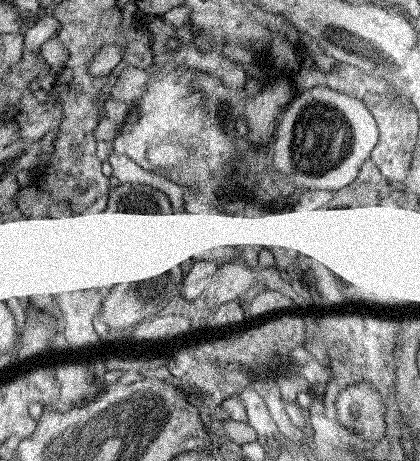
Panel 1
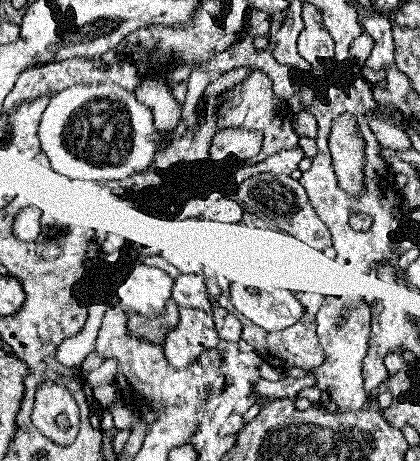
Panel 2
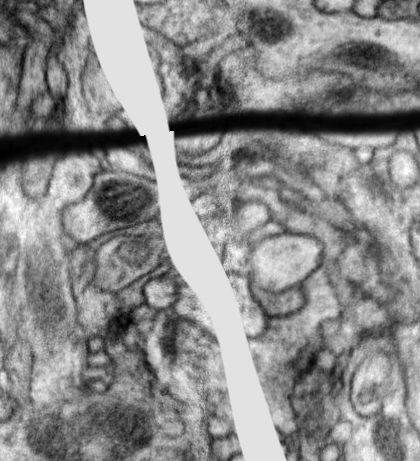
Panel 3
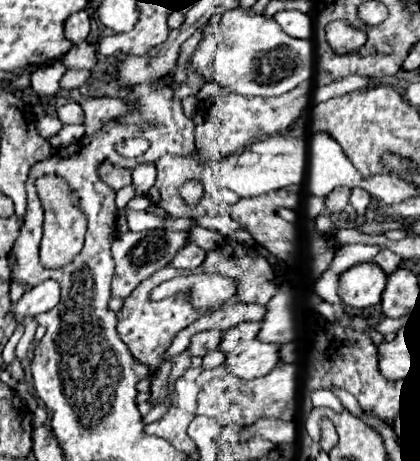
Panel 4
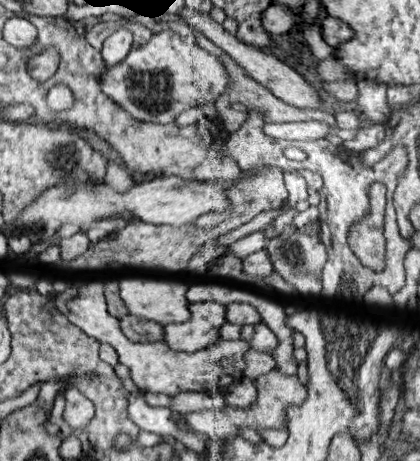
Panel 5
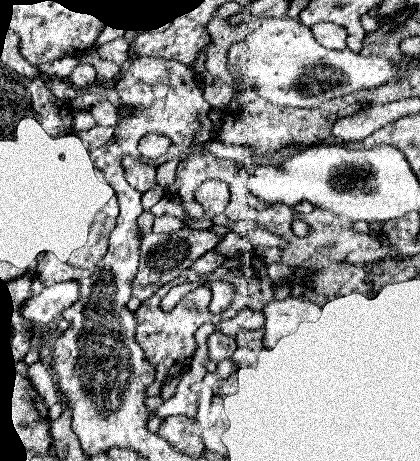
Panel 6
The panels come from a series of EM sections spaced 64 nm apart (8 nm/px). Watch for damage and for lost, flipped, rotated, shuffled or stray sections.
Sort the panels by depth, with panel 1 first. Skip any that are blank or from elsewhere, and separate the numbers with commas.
1, 2, 3, 6, 4, 5

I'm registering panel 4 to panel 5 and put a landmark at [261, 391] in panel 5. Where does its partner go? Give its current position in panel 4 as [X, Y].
[187, 425]

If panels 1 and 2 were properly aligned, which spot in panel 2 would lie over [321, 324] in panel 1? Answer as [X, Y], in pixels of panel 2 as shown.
[80, 334]

